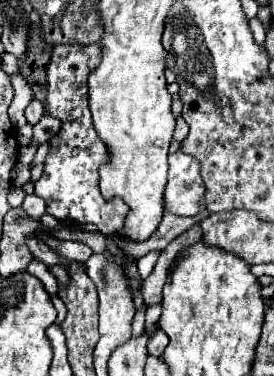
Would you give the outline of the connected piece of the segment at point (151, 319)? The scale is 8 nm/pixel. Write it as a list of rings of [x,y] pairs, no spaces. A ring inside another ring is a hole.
[[[149,306],[147,312],[145,312],[145,334],[151,334],[155,330],[155,324],[161,316],[161,306]]]

